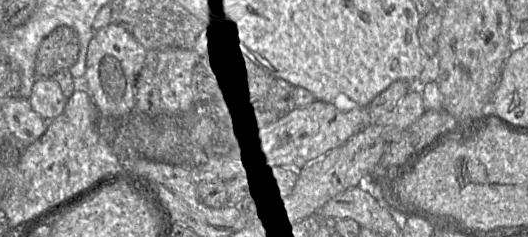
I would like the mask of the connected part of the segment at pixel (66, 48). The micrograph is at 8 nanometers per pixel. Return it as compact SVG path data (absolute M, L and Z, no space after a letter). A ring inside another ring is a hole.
M60 26L54 29L41 42L35 60L36 78L51 78L63 69L70 69L77 61L79 55L79 38L73 28Z

